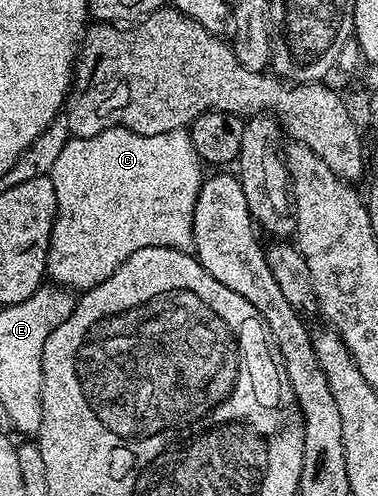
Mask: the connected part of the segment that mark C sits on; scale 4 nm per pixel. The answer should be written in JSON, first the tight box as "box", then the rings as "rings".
{"box":[46,128,204,290],"rings":[[[109,128],[92,138],[71,138],[64,146],[64,150],[60,150],[60,158],[56,158],[56,166],[52,166],[49,175],[52,186],[56,190],[56,206],[58,207],[54,219],[54,229],[50,235],[50,253],[46,259],[49,279],[55,285],[64,288],[85,290],[104,282],[104,278],[111,276],[128,257],[136,254],[136,250],[144,250],[148,246],[189,249],[194,243],[194,211],[196,210],[196,198],[200,194],[204,179],[202,168],[204,169],[203,161],[199,160],[196,146],[192,146],[192,138],[186,128],[177,128],[171,132],[151,136],[141,136],[130,132],[127,128]]]}

